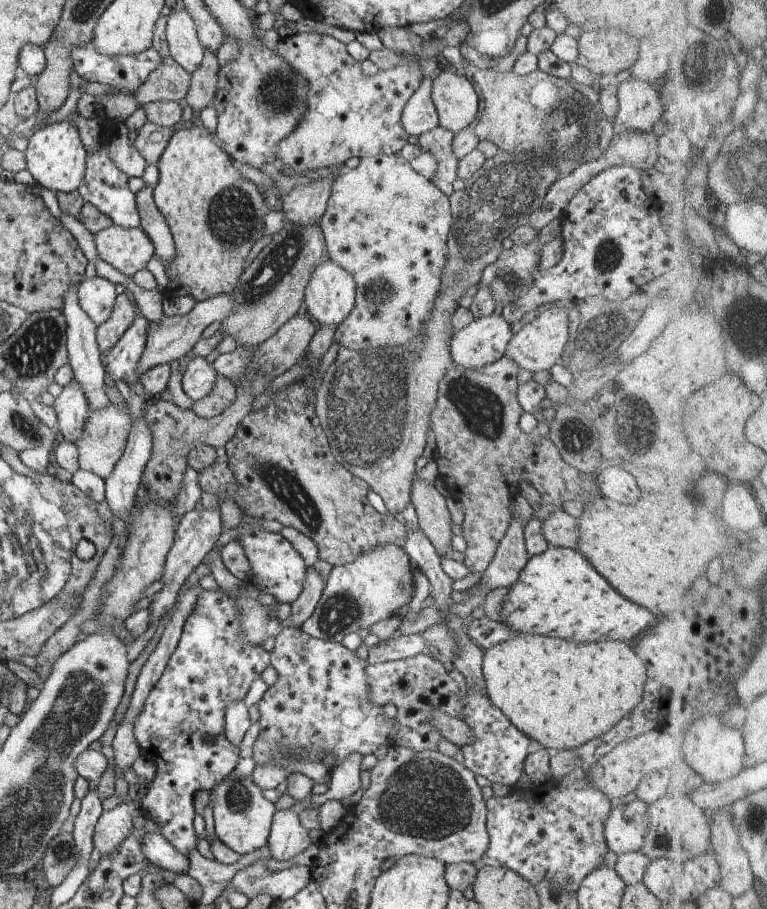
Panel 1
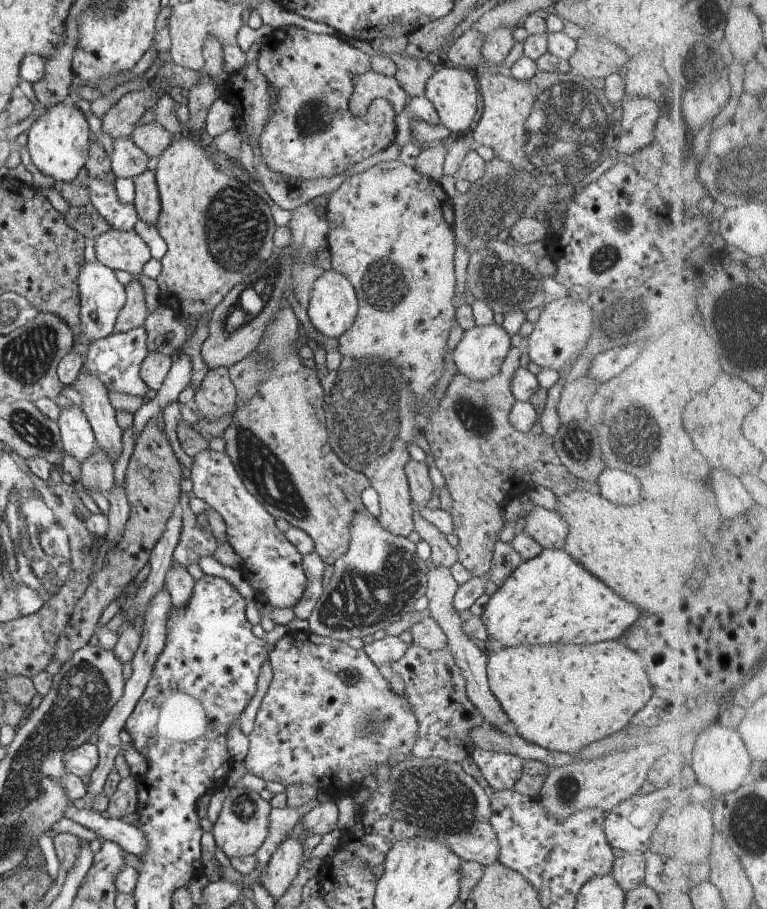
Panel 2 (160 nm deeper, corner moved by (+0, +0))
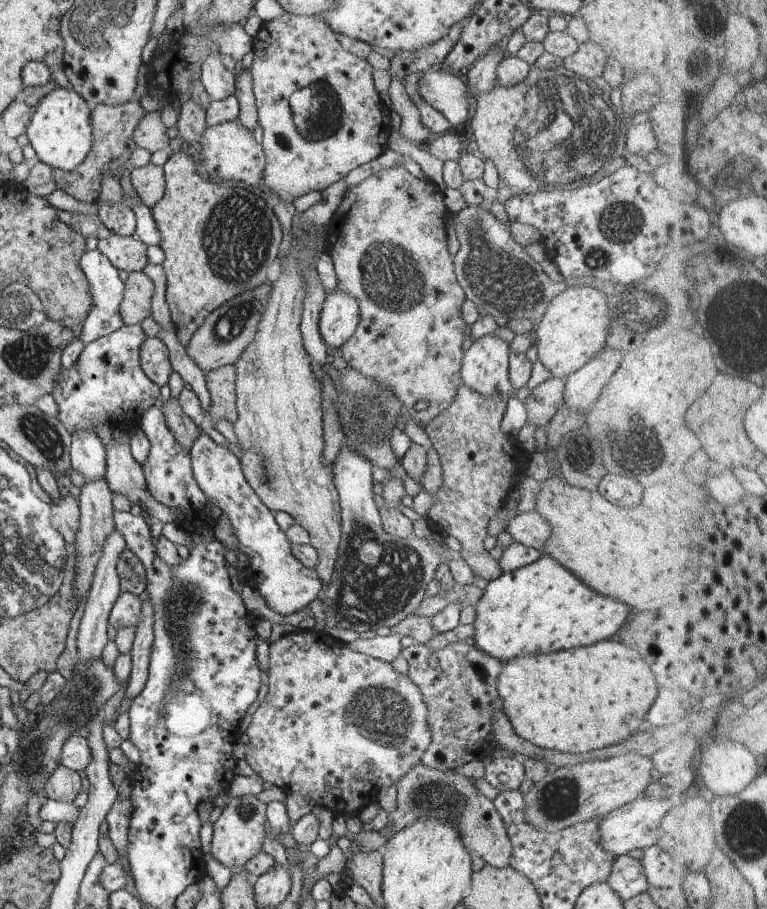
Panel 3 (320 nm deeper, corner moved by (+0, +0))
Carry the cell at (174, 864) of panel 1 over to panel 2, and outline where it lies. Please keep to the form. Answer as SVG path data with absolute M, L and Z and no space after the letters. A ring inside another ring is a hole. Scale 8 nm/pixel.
M72 802L65 808L64 817L93 830L103 841L119 844L127 853L141 856L147 849L147 840L141 829L122 819L112 818L86 806L78 809Z

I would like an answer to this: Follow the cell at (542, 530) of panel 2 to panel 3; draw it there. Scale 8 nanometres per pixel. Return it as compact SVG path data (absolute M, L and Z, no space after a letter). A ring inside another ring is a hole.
M527 511L509 520L505 530L512 536L514 543L542 551L551 535L546 519L534 511Z

